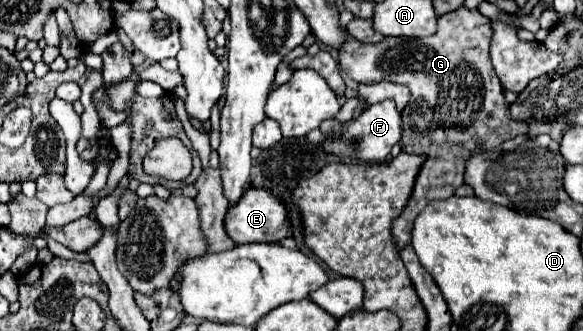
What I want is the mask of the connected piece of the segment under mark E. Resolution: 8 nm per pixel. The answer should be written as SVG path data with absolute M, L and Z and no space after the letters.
M250 187L242 199L238 201L238 205L230 207L226 213L226 233L234 243L258 243L258 241L266 241L266 243L278 243L280 239L288 237L292 231L286 229L288 223L288 211L284 207L284 203L272 195L268 189L256 189Z

